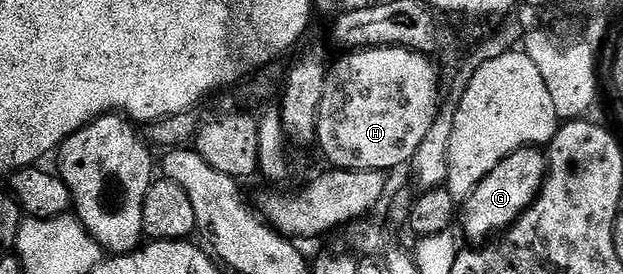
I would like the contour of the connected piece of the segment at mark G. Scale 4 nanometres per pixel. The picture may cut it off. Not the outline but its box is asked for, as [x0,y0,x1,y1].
[459,147,547,242]

